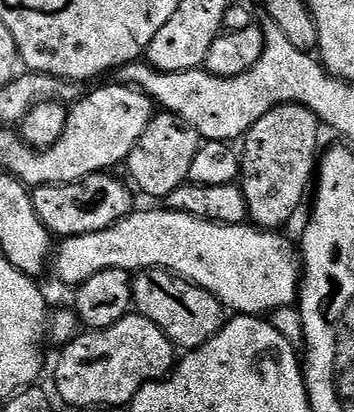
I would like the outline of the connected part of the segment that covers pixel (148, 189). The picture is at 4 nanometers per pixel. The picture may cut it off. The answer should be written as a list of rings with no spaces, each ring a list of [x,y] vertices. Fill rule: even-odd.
[[[167,112],[157,113],[150,120],[146,132],[142,132],[138,144],[128,157],[126,169],[132,173],[131,181],[138,190],[140,185],[142,193],[149,194],[156,200],[162,200],[170,192],[174,192],[174,188],[188,182],[190,164],[194,164],[194,156],[201,144],[200,133],[190,128],[190,124],[186,124],[184,118]]]

